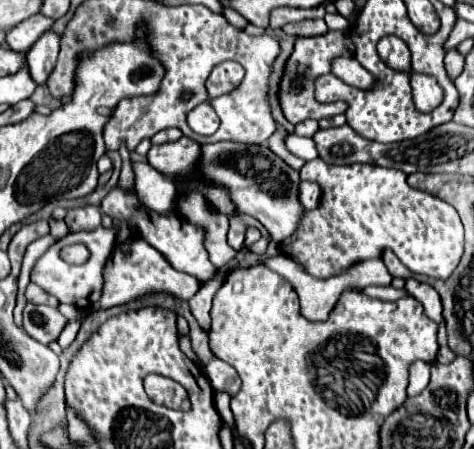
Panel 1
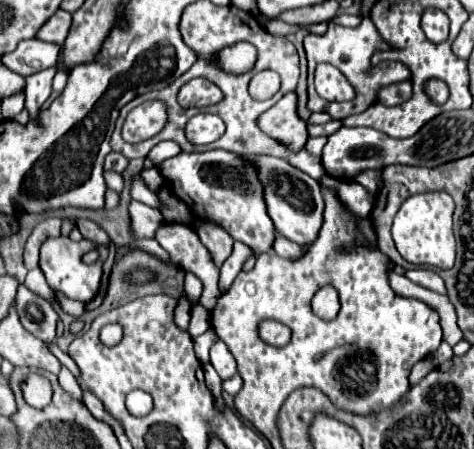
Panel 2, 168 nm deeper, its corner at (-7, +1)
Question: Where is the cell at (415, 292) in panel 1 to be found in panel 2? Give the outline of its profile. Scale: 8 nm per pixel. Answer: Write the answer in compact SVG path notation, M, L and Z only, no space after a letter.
M414 269L414 271L406 271L406 277L430 291L436 291L440 295L446 295L446 285L444 281L434 273L434 271L426 271L426 269Z

